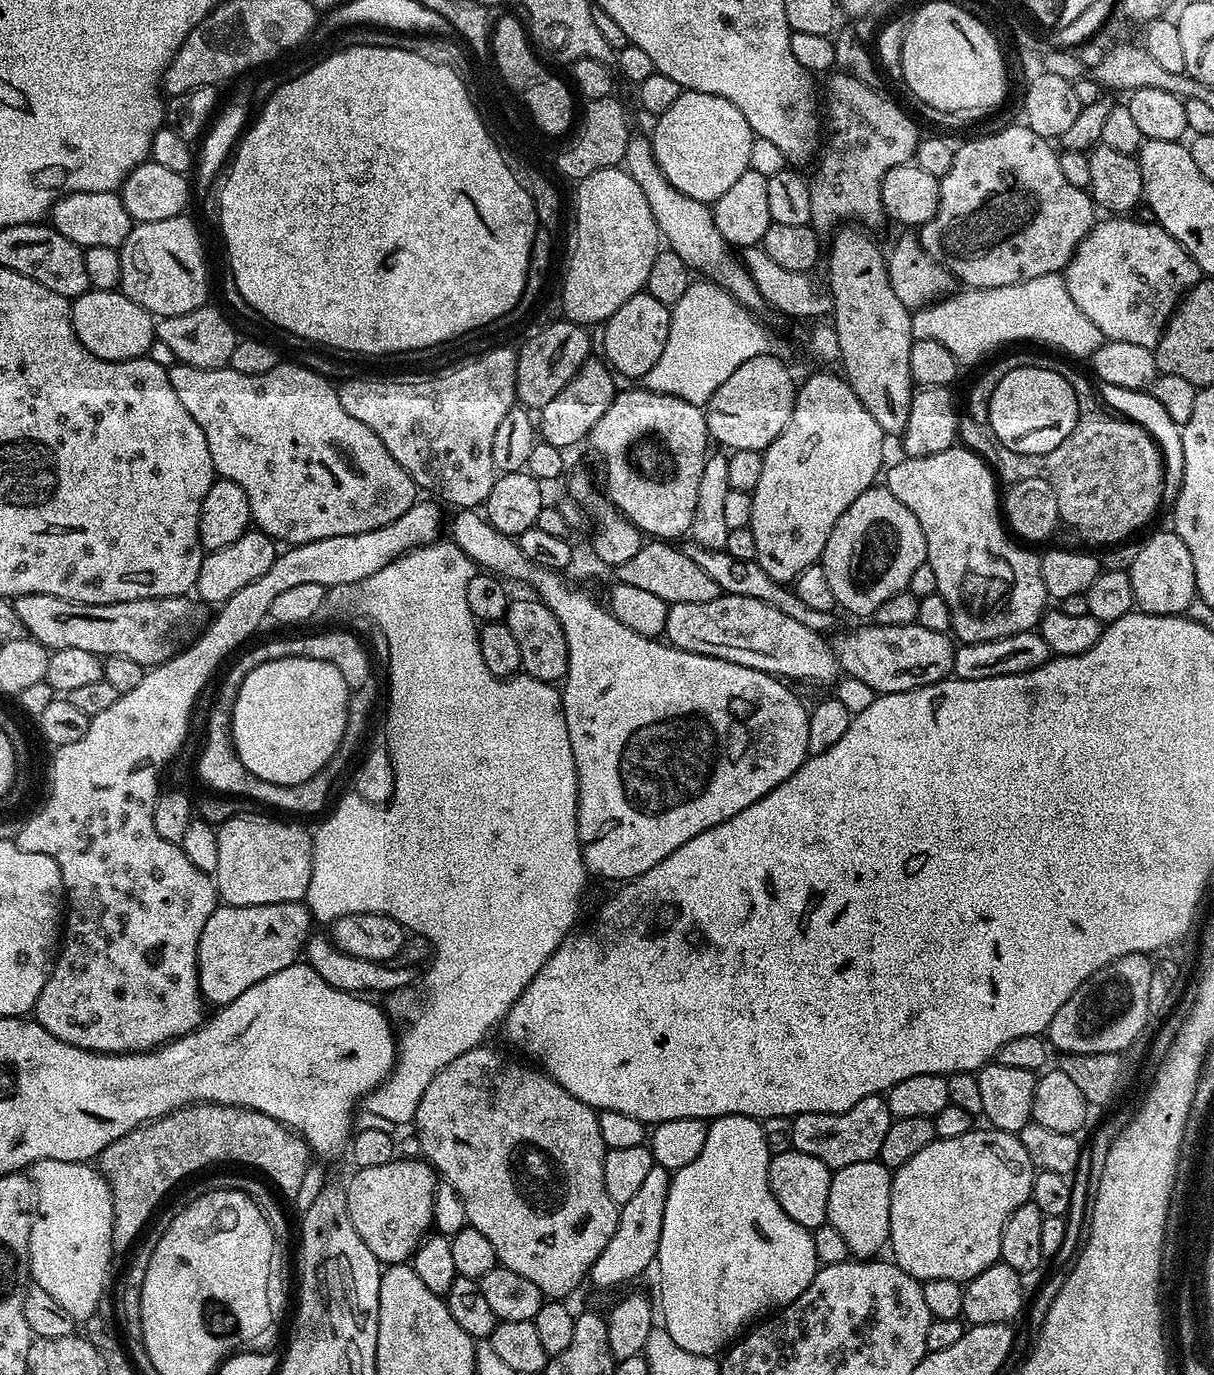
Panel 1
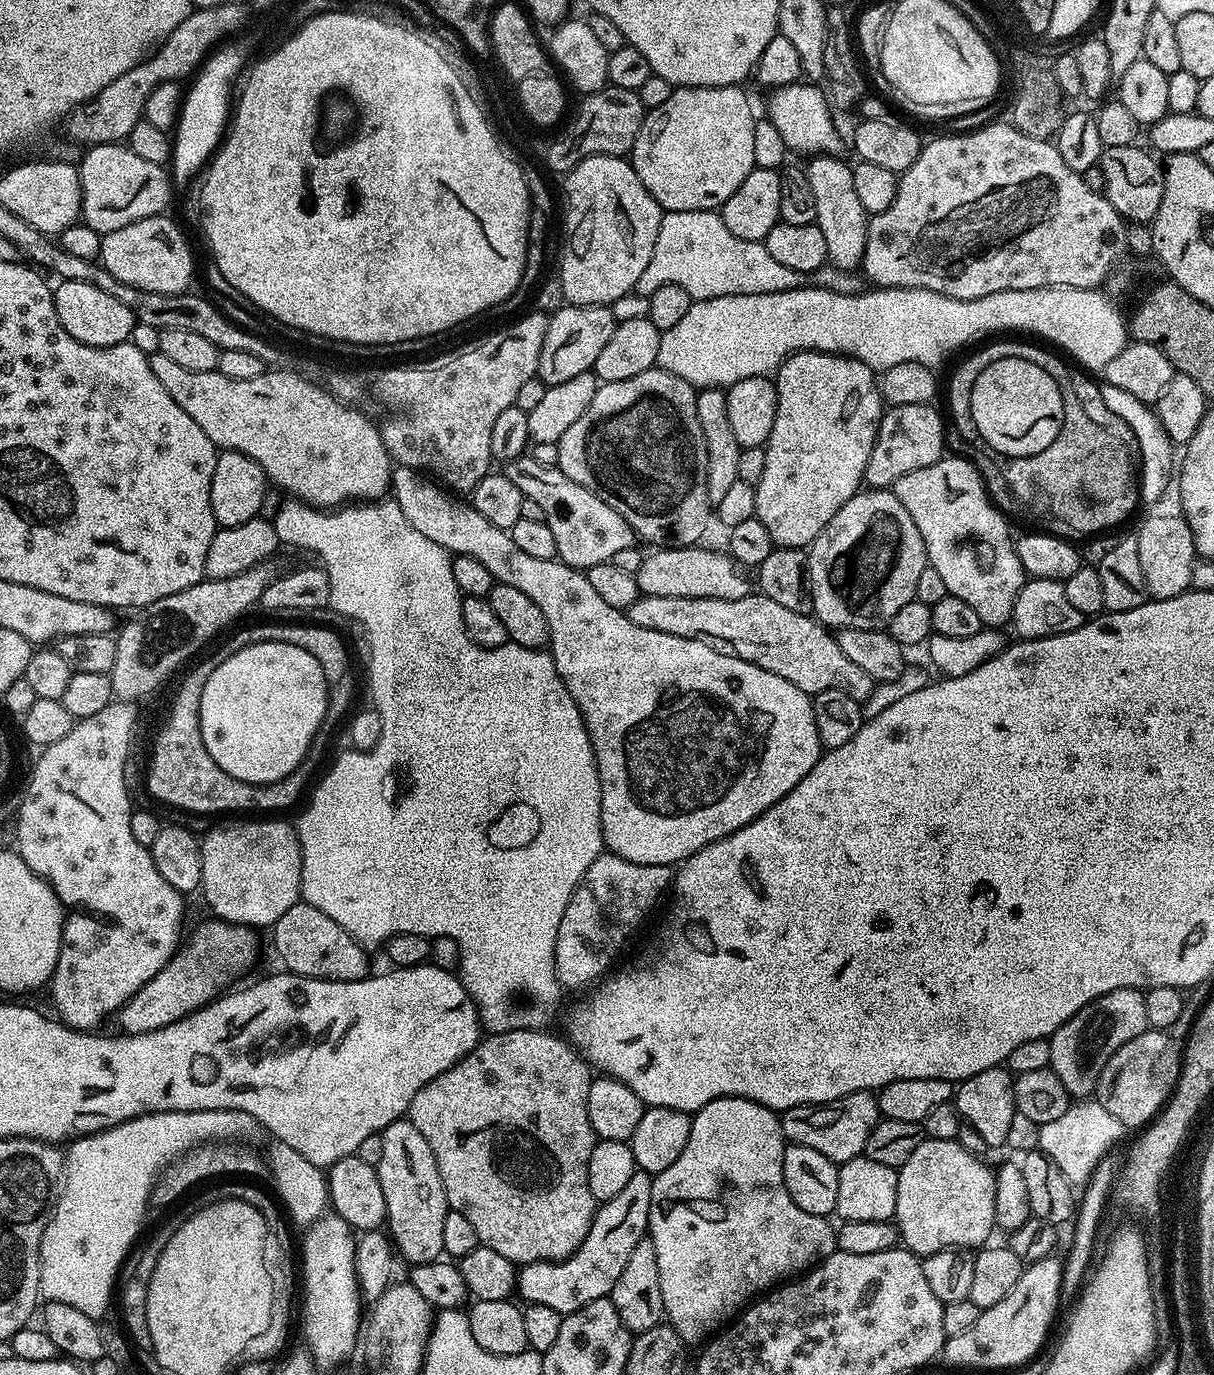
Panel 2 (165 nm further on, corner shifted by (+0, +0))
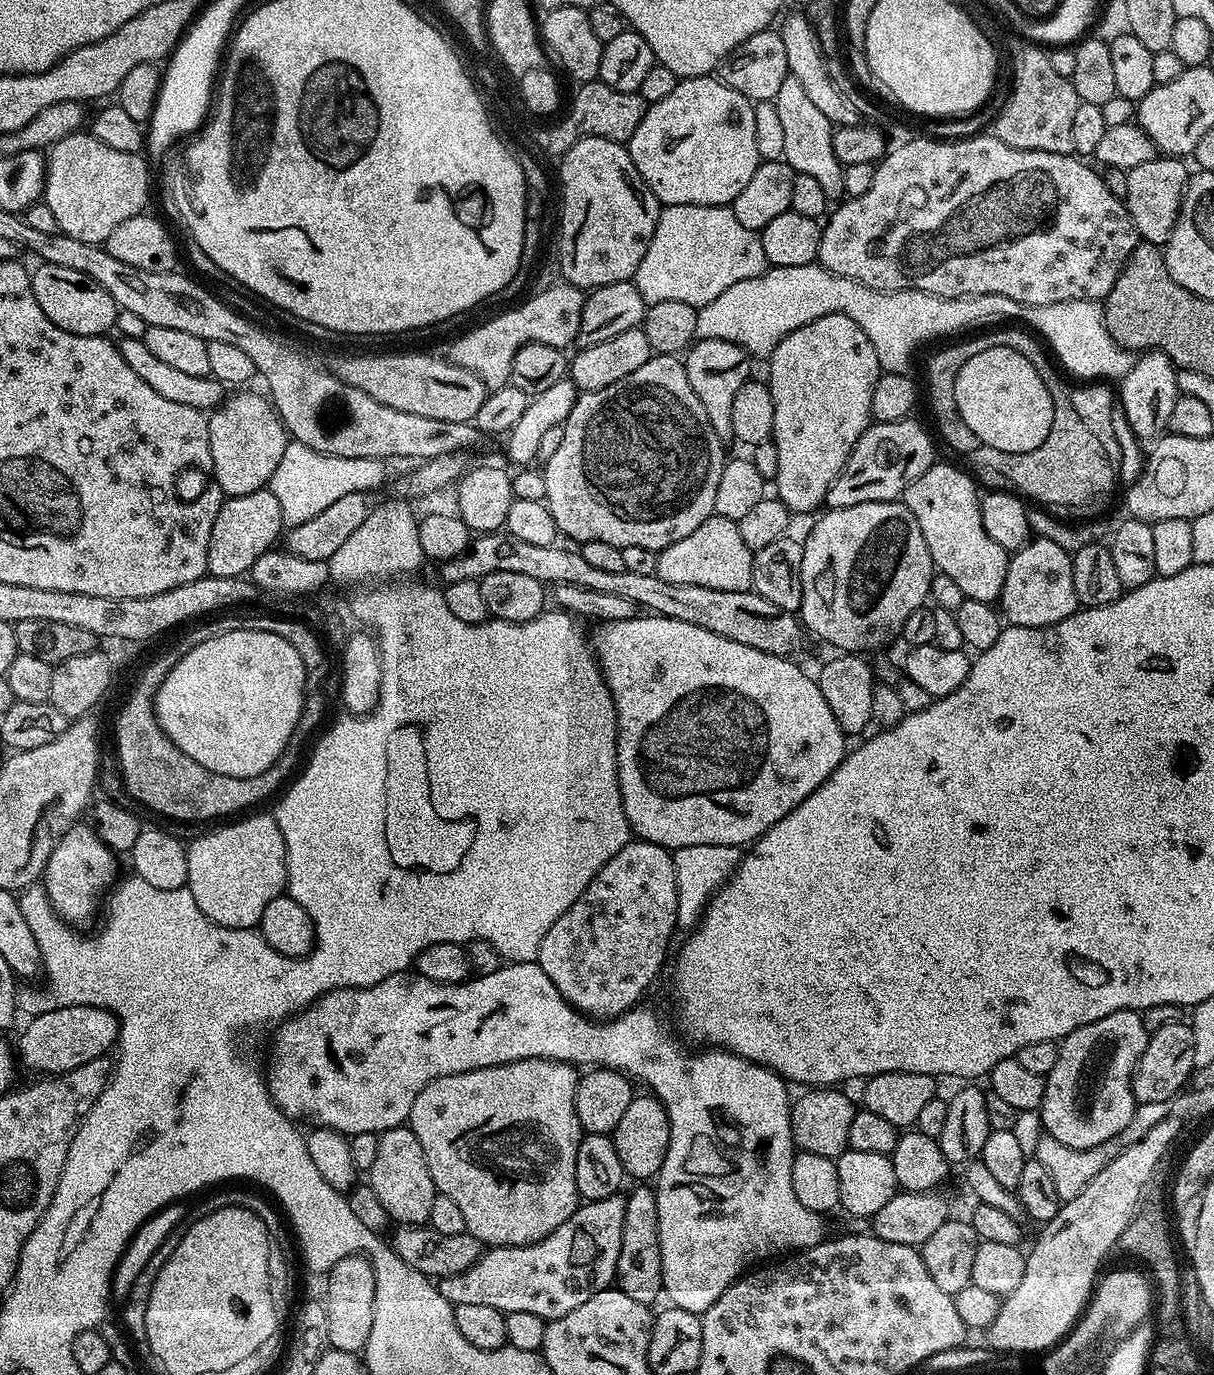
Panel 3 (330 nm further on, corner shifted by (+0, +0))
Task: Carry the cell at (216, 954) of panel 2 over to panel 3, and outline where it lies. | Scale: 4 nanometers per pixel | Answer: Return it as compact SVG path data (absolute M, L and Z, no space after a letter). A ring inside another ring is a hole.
M66 1006L35 1013L32 1025L16 1044L19 1063L33 1068L36 1074L63 1074L78 1066L86 1066L99 1056L108 1056L117 1047L120 1024L112 1012L94 1006Z

